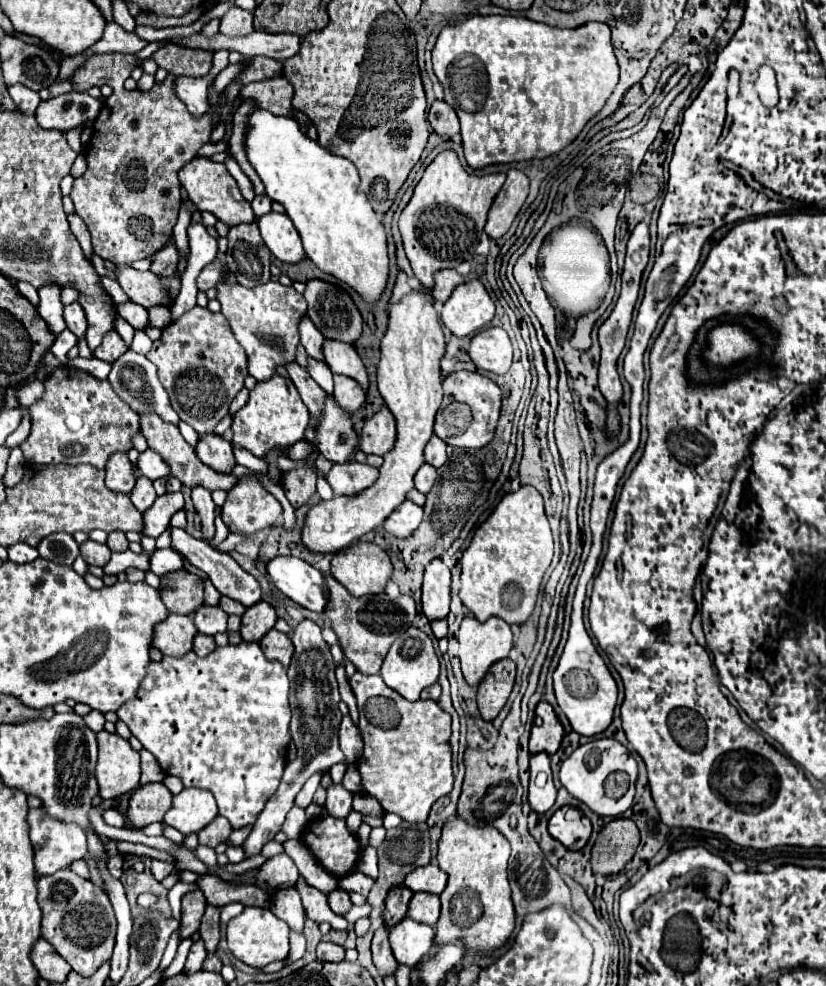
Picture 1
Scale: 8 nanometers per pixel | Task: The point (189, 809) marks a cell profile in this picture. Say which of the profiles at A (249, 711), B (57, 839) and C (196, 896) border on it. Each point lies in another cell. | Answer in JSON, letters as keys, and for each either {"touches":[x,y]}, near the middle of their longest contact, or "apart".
{"A":{"touches":[206,790]},"B":"apart","C":"apart"}

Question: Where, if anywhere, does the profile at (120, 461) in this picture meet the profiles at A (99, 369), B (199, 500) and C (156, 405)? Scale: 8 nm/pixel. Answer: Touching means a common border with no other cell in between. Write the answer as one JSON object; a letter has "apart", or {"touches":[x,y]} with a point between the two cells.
{"A":"apart","B":"apart","C":"apart"}

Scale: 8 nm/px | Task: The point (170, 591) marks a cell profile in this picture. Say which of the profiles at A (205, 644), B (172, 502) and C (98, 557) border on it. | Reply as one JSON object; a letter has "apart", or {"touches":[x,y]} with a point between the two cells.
{"A":"apart","B":"apart","C":"apart"}

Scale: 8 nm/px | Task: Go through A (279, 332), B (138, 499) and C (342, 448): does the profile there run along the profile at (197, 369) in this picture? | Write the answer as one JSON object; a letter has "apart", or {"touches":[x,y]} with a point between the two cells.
{"A":{"touches":[236,339]},"B":"apart","C":"apart"}

